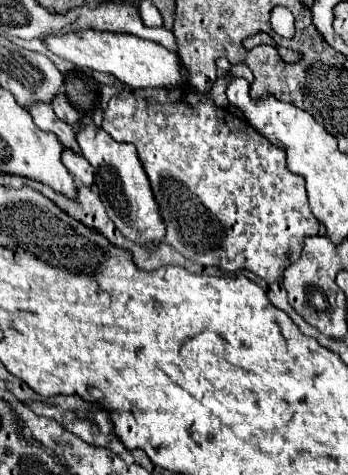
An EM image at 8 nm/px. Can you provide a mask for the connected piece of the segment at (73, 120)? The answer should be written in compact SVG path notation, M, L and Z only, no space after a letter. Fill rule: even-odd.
M59 93L51 105L53 105L55 115L57 115L61 121L65 121L67 125L71 125L71 127L75 127L75 129L79 129L79 127L83 125L83 123L81 123L81 113L73 109L73 105L67 101L67 97L65 97L63 93Z

